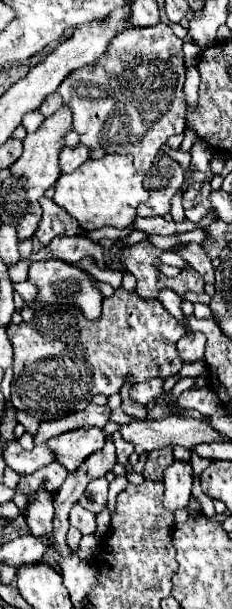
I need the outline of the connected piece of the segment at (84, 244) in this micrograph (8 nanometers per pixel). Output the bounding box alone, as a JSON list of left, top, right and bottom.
[47,237,108,269]

